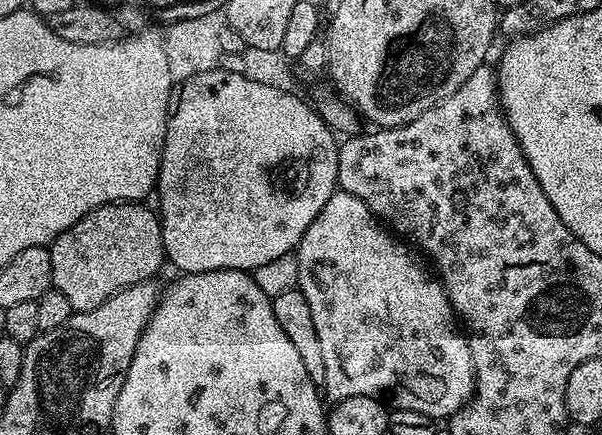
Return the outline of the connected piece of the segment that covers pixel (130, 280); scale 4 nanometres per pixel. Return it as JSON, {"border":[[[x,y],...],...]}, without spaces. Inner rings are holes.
{"border":[[[109,202],[105,206],[87,212],[67,232],[60,234],[49,246],[51,256],[52,289],[67,296],[67,304],[75,312],[99,308],[111,296],[140,282],[156,279],[157,269],[166,265],[161,220],[141,202]]]}

